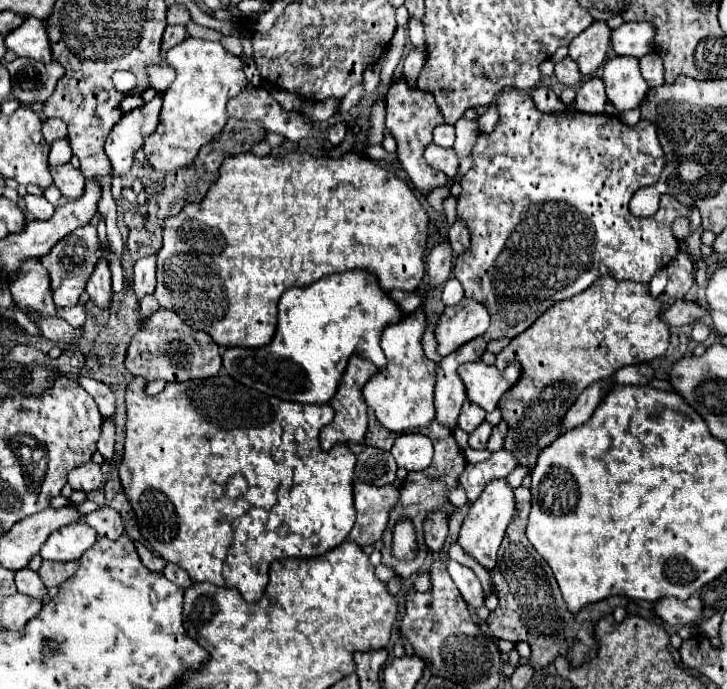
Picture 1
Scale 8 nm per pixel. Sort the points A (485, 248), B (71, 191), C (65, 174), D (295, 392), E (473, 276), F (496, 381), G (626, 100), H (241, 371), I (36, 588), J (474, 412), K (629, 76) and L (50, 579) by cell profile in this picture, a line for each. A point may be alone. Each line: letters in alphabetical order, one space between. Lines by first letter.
A E
B C
D H
F
G K
I
J
L

